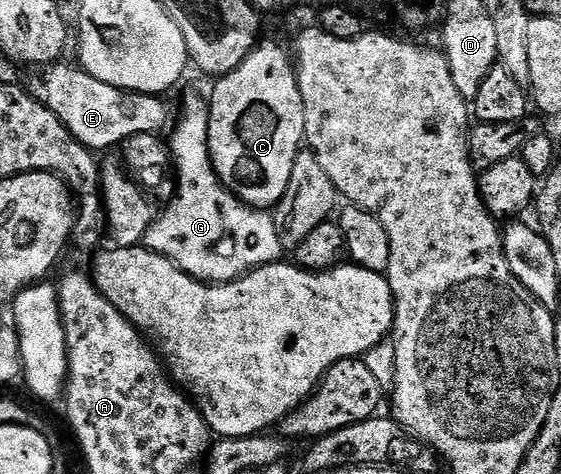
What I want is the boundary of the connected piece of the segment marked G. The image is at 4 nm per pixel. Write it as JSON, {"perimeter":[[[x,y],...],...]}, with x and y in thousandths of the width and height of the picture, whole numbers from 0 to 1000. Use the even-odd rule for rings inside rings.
{"perimeter":[[[339,200],[324,226],[324,245],[308,262],[310,278],[299,285],[307,361],[317,369],[317,405],[310,422],[283,451],[260,492],[257,519],[266,530],[299,542],[323,572],[333,572],[346,589],[362,597],[410,597],[439,574],[476,555],[492,555],[504,544],[506,504],[490,456],[480,443],[446,437],[396,392],[374,338],[371,314],[371,255],[374,228],[369,211],[353,200]]]}

